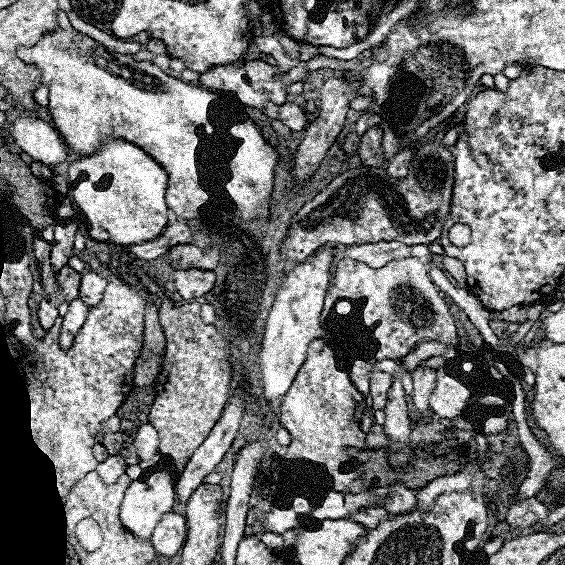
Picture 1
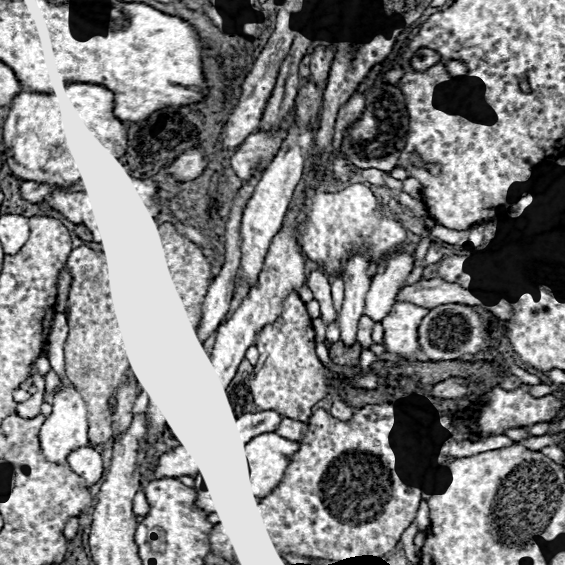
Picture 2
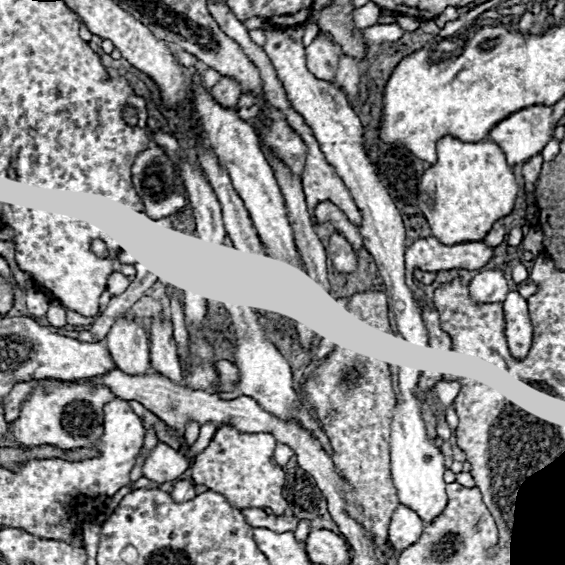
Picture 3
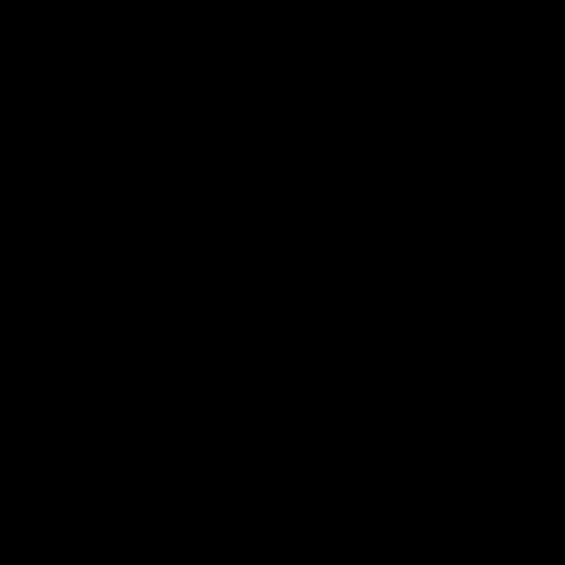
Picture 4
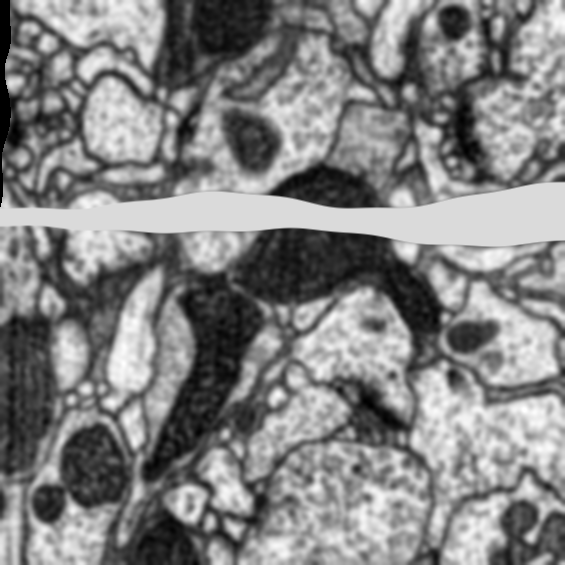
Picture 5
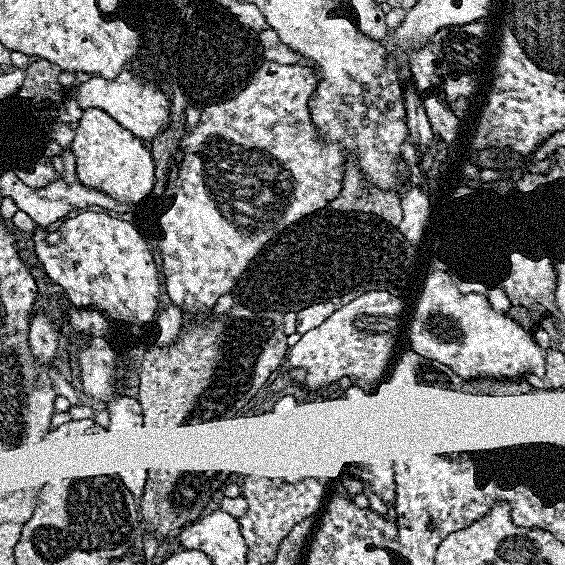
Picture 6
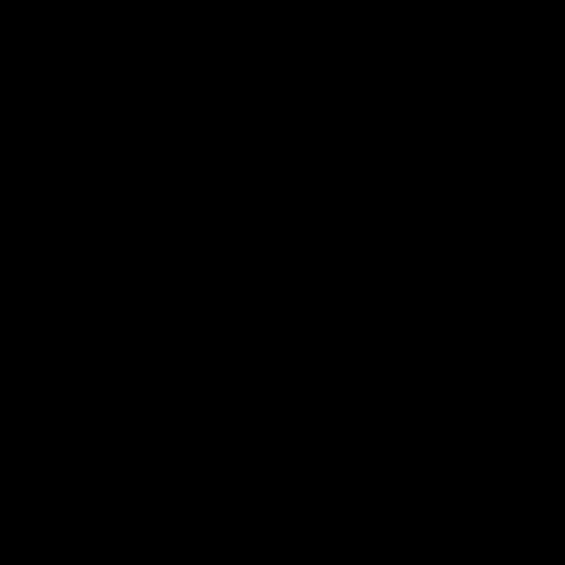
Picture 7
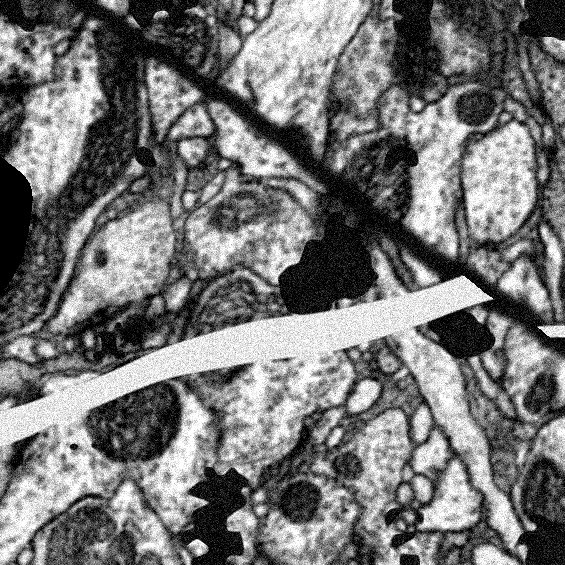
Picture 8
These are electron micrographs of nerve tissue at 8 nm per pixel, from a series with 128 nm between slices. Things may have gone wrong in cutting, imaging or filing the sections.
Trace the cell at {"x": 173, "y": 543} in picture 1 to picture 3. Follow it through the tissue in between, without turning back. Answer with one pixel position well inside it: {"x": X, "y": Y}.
{"x": 405, "y": 529}

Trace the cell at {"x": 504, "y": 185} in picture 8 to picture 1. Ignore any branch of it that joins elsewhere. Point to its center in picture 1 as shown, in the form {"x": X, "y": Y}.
{"x": 121, "y": 190}

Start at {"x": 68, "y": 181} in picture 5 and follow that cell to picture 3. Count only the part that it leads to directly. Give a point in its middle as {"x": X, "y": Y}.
{"x": 519, "y": 434}

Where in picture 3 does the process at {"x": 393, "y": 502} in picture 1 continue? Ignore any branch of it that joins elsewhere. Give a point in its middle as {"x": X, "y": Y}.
{"x": 183, "y": 491}

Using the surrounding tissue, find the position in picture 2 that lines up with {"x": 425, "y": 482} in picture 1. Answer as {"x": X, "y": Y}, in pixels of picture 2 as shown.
{"x": 374, "y": 407}

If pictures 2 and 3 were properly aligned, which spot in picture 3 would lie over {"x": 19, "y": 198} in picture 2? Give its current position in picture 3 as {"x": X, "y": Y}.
{"x": 488, "y": 248}

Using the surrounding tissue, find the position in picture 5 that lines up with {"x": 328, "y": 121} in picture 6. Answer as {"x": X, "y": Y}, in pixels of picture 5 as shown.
{"x": 325, "y": 79}

